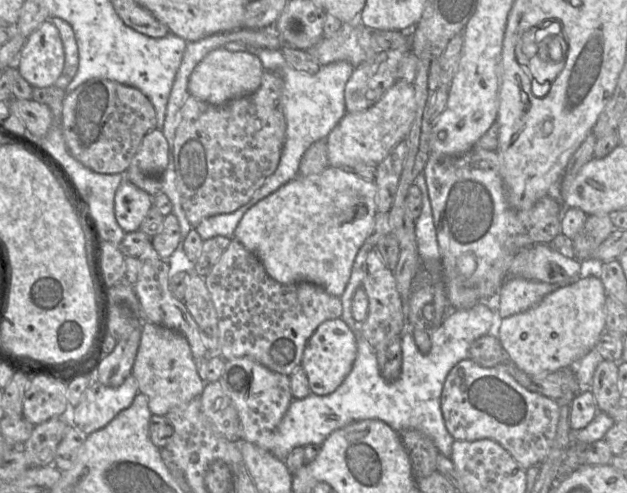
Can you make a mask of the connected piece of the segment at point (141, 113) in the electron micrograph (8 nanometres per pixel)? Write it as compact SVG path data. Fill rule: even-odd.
M94 78L68 93L62 103L60 126L71 155L89 169L103 174L125 172L142 139L156 128L157 114L139 89L113 80Z

